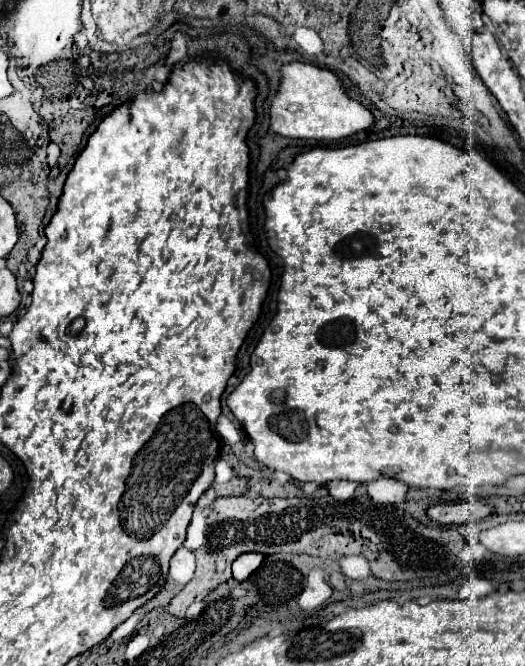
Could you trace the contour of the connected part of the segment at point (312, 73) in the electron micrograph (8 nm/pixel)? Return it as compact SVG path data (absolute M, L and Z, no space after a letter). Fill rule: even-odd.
M298 61L280 67L280 85L270 103L270 129L274 133L292 139L334 141L370 127L372 121L372 113L346 95L332 71Z

